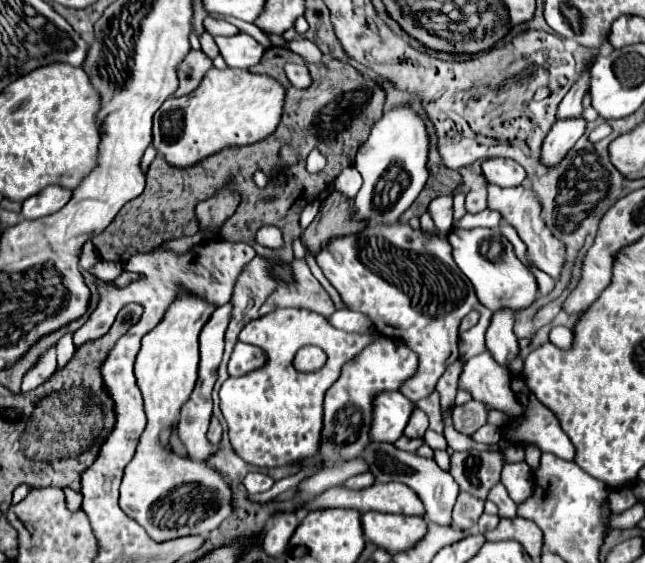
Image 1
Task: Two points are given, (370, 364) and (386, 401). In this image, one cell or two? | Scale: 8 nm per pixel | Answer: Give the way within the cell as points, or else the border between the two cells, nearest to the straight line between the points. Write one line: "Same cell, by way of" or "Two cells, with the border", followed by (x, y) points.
Two cells, with the border (370, 441), (368, 429), (370, 428), (372, 420), (372, 401), (374, 400), (374, 397), (380, 391), (399, 391)

